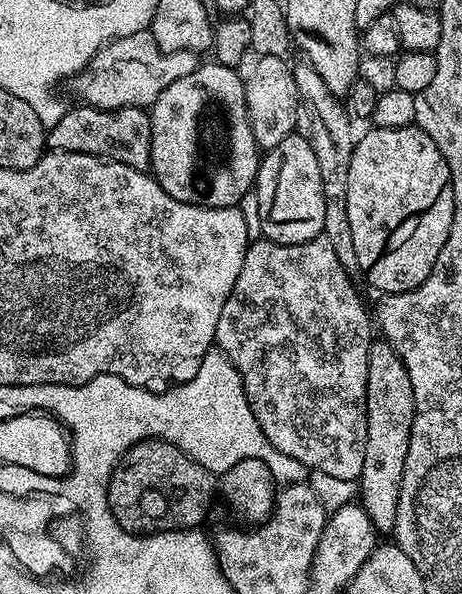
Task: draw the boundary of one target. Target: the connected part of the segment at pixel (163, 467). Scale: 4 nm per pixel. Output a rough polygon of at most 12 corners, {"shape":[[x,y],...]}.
{"shape":[[165,439],[127,449],[124,531],[187,531],[213,503],[214,472]]}

